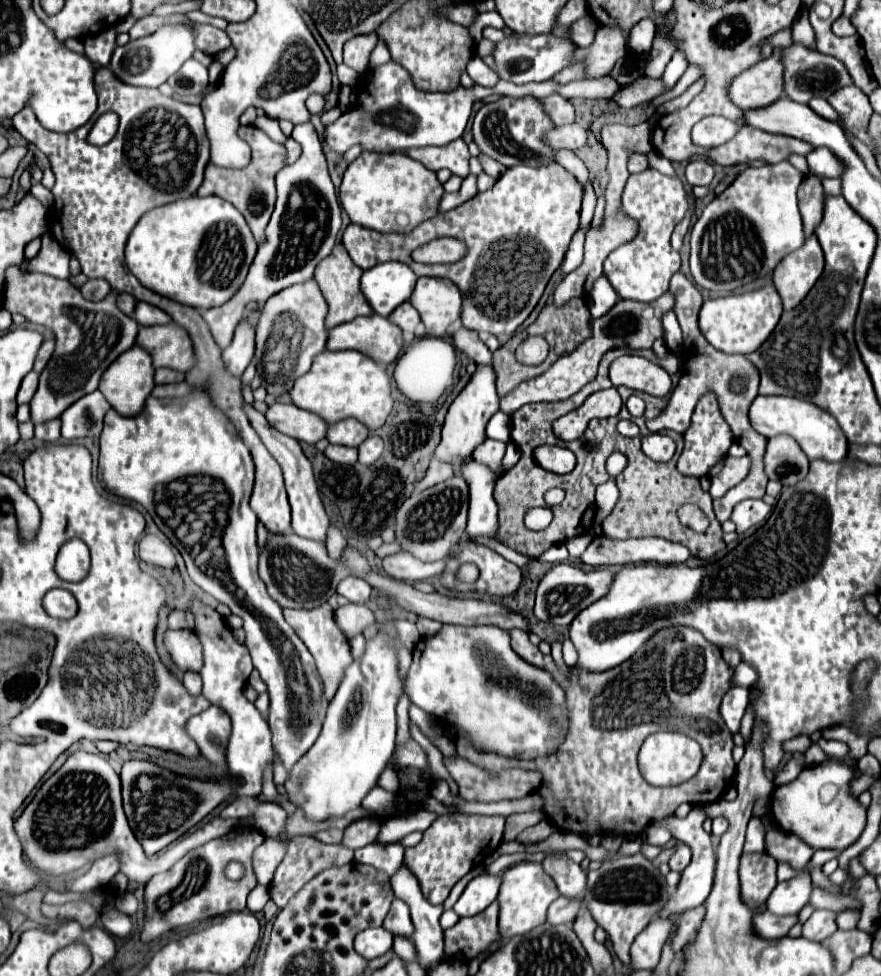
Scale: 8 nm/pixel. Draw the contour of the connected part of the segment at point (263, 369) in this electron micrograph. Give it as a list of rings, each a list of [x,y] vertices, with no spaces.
[[[314,280],[304,284],[284,288],[272,296],[264,308],[256,326],[256,372],[262,380],[262,388],[266,388],[272,396],[288,394],[298,376],[306,374],[312,366],[314,356],[326,350],[326,320],[328,304]]]

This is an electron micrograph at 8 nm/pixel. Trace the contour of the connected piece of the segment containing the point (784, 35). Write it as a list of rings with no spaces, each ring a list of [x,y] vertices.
[[[788,26],[788,28],[762,40],[760,46],[762,47],[765,43],[770,44],[773,48],[785,48],[790,46],[792,44],[791,27]]]

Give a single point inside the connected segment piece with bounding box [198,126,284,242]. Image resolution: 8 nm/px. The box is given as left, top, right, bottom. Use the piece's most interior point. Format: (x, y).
(255, 182)

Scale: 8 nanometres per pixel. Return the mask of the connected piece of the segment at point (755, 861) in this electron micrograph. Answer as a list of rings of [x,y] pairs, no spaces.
[[[766,852],[744,854],[740,858],[742,902],[750,910],[766,904],[768,896],[776,888],[776,866],[778,862]]]

